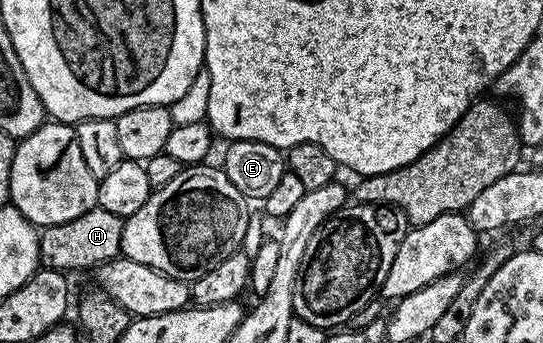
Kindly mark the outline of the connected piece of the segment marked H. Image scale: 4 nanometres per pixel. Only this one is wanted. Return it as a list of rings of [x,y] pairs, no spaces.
[[[93,208],[77,219],[46,226],[39,234],[39,264],[45,269],[88,269],[94,271],[106,261],[114,261],[123,252],[121,235],[124,218],[113,215],[113,211]]]

